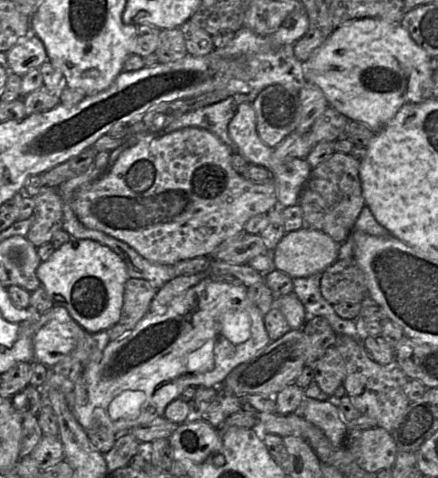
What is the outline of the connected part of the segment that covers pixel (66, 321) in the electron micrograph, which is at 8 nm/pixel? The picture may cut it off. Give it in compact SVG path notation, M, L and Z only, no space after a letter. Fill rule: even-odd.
M61 306L37 316L33 346L35 361L51 367L77 346L84 329Z

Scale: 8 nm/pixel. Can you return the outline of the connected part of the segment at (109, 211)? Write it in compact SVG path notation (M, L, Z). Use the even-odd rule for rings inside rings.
M198 127L141 140L123 151L107 173L81 185L74 193L72 209L87 228L125 242L149 261L173 265L186 259L210 256L222 242L244 231L251 217L278 206L274 180L252 182L246 179L232 167L233 153L215 134Z

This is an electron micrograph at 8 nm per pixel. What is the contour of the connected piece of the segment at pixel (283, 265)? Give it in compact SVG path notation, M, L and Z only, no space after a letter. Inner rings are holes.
M305 224L299 230L286 233L271 252L271 256L275 269L285 272L291 278L303 278L322 273L338 260L340 245L326 233Z

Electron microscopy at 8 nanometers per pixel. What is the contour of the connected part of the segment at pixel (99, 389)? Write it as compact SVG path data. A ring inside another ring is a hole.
M205 277L197 285L190 287L180 295L172 299L161 309L150 311L141 319L132 331L125 336L113 340L103 340L103 349L98 361L94 361L85 371L87 400L84 405L74 410L74 416L83 429L87 430L93 425L103 425L116 433L116 439L120 435L130 434L129 431L136 426L152 421L157 417L164 417L166 407L175 399L178 399L187 386L221 387L227 375L238 365L253 358L259 351L267 347L271 342L264 323L264 316L260 309L250 299L247 287L220 282Z

